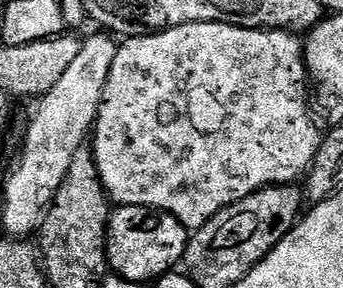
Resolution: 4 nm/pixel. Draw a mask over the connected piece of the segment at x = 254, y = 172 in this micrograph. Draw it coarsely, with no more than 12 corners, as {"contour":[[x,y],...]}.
{"contour":[[212,20],[115,49],[116,205],[188,230],[321,143],[296,33]]}

